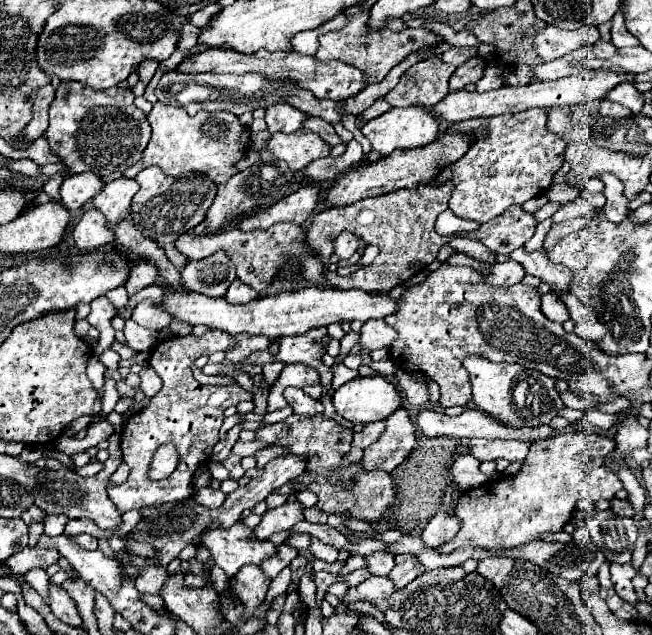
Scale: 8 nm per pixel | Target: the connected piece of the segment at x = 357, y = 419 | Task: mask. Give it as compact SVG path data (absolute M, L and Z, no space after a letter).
M381 375L357 377L333 391L333 407L337 415L353 425L387 419L399 405L401 395Z

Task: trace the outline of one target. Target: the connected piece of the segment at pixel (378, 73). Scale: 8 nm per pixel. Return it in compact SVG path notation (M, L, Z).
M349 7L345 11L351 15L351 21L335 33L327 33L319 37L319 49L315 53L315 59L325 61L325 59L339 59L343 63L349 63L357 69L361 69L367 77L369 83L381 81L397 63L401 63L411 51L417 51L421 47L429 47L433 43L443 41L441 35L429 31L429 29L405 29L401 33L395 33L391 29L381 29L381 31L367 31L367 19L369 13L363 13L361 7Z

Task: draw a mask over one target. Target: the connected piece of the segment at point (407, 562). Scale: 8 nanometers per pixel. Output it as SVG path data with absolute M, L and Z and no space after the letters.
M395 555L395 567L389 575L389 579L395 581L395 587L401 589L407 583L411 583L417 575L421 575L425 567L413 557L413 555Z

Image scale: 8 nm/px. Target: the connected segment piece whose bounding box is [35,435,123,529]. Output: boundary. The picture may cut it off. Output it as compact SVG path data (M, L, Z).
M111 435L109 437L109 459L103 463L103 471L99 471L93 477L81 477L79 473L75 473L73 469L59 469L59 471L47 471L47 475L41 475L41 483L43 489L35 493L35 505L41 507L43 511L47 511L49 515L67 515L69 519L79 519L79 517L87 517L93 519L101 529L117 529L123 519L121 519L121 511L115 507L115 503L111 503L111 499L107 497L107 481L111 477L111 473L115 473L115 469L121 463L121 447L119 447L119 435Z

